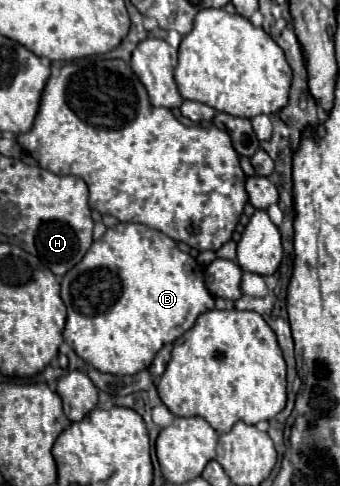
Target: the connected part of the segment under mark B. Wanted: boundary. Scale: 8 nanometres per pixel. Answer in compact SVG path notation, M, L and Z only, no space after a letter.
M123 222L107 228L103 238L93 242L85 258L63 276L61 298L67 306L65 342L87 364L113 376L131 376L149 368L165 344L181 338L201 314L213 310L213 296L205 288L203 268L191 254L181 252L169 236L149 226Z

